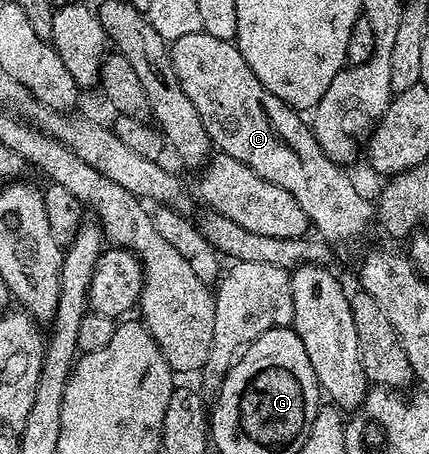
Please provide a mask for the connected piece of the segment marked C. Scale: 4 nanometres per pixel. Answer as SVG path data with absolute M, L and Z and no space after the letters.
M202 30L189 33L189 37L177 37L170 48L181 89L197 105L212 144L222 154L249 165L257 177L293 193L301 209L305 209L310 226L314 230L316 227L328 244L347 243L366 233L377 215L372 200L370 203L343 172L346 170L325 154L304 116L273 97L257 81L232 40L218 39Z

